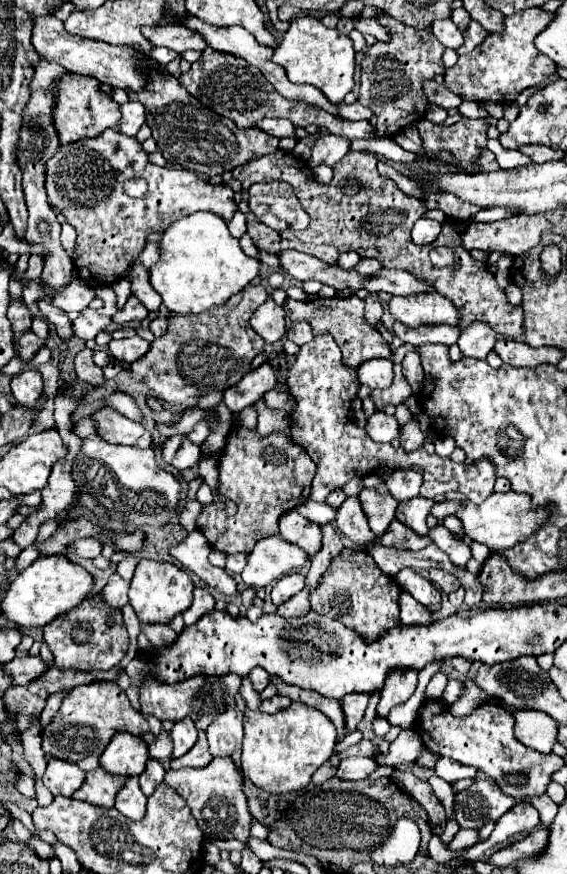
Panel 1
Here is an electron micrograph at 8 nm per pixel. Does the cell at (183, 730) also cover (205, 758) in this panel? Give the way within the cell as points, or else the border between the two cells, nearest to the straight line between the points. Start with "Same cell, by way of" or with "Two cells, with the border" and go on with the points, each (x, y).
Two cells, with the border (172, 758), (180, 758), (193, 748), (198, 740), (198, 731)

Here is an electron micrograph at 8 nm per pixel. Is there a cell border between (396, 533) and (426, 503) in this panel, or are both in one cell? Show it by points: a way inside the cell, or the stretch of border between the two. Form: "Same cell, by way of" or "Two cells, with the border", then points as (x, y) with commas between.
Two cells, with the border (396, 519), (399, 520), (399, 522), (405, 524), (406, 527), (412, 528), (415, 532), (417, 532), (418, 535), (427, 535)

